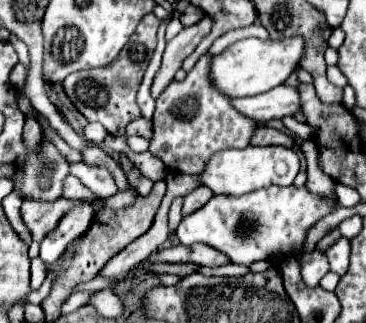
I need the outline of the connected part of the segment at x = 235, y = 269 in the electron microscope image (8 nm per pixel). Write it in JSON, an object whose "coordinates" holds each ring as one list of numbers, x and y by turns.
{"coordinates":[[230,263,229,265,216,268,209,268,206,266,202,266,199,269,199,273,207,277,209,276,238,277,238,276,244,276,249,272,250,270,248,267,232,263]]}

